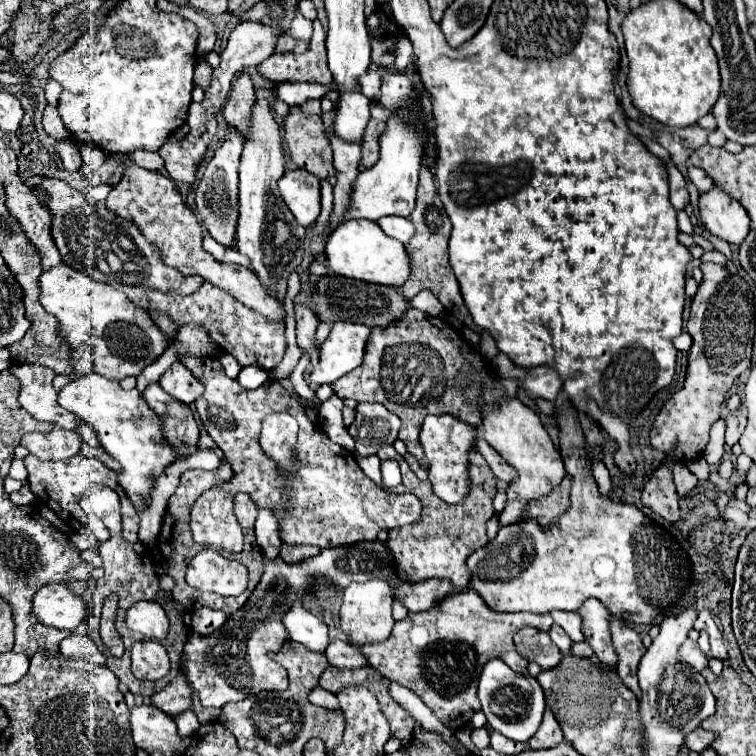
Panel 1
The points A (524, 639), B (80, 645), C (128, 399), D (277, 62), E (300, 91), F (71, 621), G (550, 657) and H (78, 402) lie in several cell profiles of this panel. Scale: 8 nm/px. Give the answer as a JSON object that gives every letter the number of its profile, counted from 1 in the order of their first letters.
{"A":1,"B":2,"C":3,"D":4,"E":5,"F":6,"G":1,"H":3}

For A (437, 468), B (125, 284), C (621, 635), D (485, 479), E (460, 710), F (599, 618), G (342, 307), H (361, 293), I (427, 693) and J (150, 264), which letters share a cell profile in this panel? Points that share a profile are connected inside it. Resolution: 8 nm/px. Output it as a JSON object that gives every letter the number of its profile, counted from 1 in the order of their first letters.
{"A":1,"B":2,"C":3,"D":4,"E":5,"F":6,"G":7,"H":7,"I":5,"J":2}

